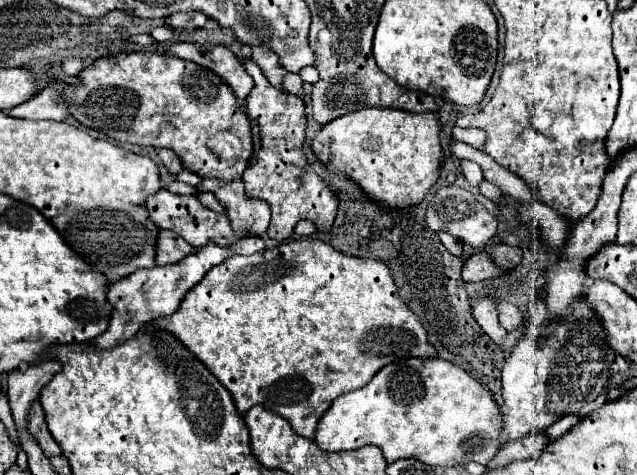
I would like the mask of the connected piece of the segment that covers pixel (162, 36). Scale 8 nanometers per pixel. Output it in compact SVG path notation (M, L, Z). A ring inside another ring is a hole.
M167 25L155 27L155 29L151 31L153 39L157 39L157 41L171 41L173 37L179 37L179 35L187 35L187 33L191 33L191 31L173 31L173 29L171 29L171 27L167 27Z

